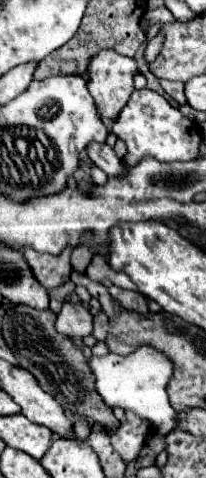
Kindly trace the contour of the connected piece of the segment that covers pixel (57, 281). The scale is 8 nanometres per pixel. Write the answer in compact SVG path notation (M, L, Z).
M24 247L24 257L28 265L32 267L36 279L44 283L44 287L50 291L70 279L70 247L66 247L60 255L48 255L48 253L38 253L32 247Z

